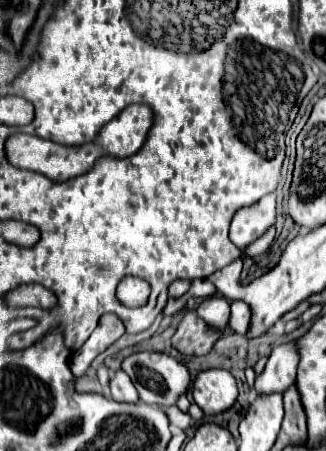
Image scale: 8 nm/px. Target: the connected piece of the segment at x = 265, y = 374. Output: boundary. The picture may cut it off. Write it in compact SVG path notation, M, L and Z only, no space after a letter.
M294 343L274 347L264 371L256 375L254 391L258 395L284 393L286 387L290 387L296 381L296 365L298 365L298 353Z

